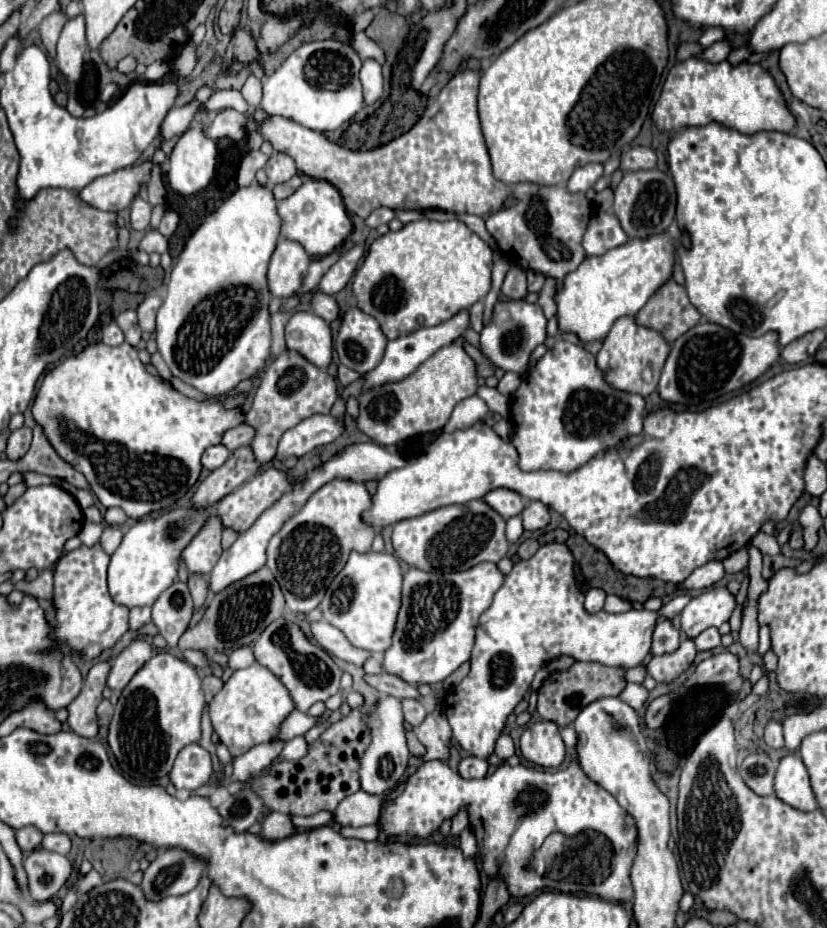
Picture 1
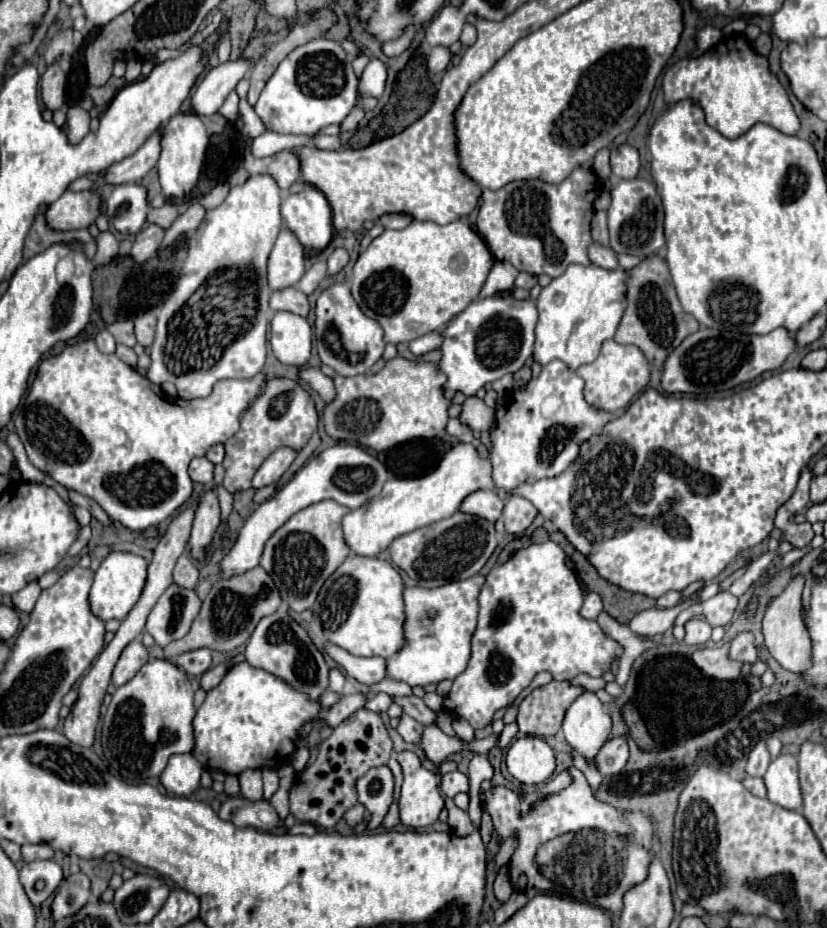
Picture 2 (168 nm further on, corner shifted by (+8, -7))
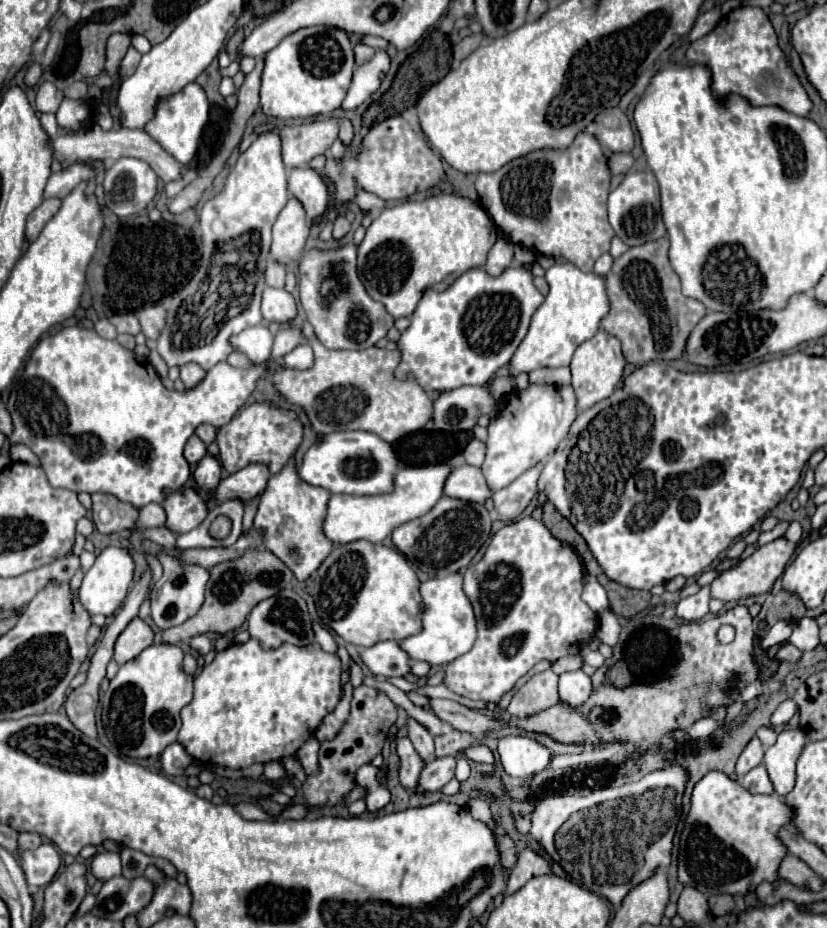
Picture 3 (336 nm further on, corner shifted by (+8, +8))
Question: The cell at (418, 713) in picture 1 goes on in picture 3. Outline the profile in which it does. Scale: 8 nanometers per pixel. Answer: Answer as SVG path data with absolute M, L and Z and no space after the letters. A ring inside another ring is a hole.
M409 718L407 724L409 724L409 740L413 742L413 748L419 752L421 760L423 762L433 760L433 752L435 752L435 748L433 748L433 736L427 732L427 728L423 728L413 718Z

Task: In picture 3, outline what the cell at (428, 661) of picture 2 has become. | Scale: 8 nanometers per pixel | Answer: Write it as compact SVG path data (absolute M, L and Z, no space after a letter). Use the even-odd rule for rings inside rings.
M449 574L445 578L433 578L421 584L421 596L425 604L423 612L423 632L409 636L401 642L401 648L413 658L413 660L425 660L431 666L445 666L453 662L455 658L467 654L477 638L475 628L475 616L469 598L465 596L463 588L463 576Z

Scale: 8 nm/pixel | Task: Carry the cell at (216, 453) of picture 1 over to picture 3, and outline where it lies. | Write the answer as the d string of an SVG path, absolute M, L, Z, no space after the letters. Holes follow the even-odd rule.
M193 434L193 436L187 440L187 444L185 444L183 456L185 456L185 460L187 460L187 462L195 464L195 462L199 462L199 460L205 456L205 452L207 452L205 444L203 444L203 442Z

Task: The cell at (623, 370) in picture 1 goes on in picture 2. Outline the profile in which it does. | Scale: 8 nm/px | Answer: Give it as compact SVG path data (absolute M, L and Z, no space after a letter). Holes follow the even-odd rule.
M607 339L601 347L599 357L593 363L581 365L577 369L577 375L585 379L583 393L591 405L605 409L605 411L611 411L611 413L617 413L617 411L627 409L629 403L633 401L633 397L647 389L647 383L651 377L651 365L639 347L621 345L613 339Z

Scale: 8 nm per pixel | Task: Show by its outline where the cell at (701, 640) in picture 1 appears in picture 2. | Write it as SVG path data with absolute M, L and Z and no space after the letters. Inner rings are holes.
M691 619L687 625L687 635L685 635L685 643L687 645L693 645L693 647L703 647L709 643L711 639L711 627L707 621L697 621L697 619Z

